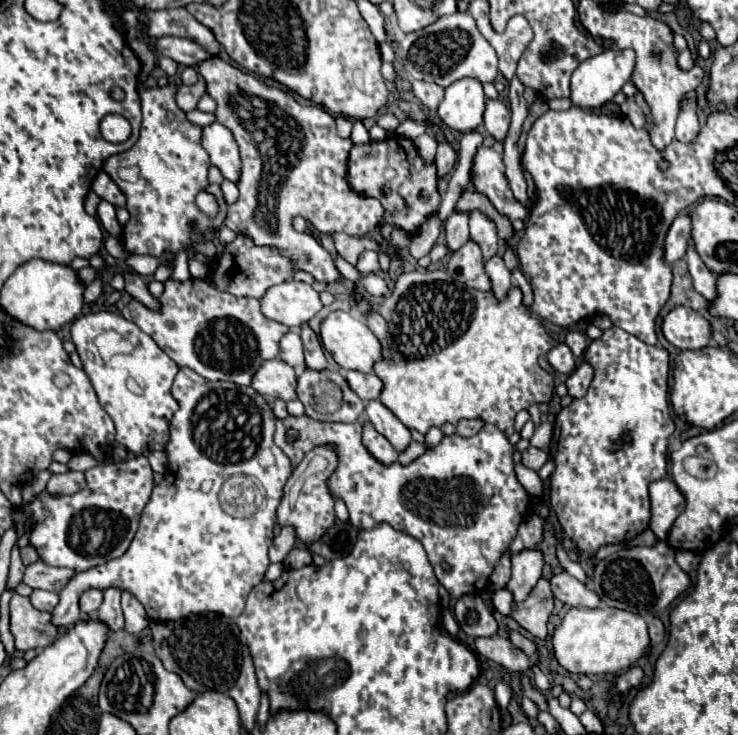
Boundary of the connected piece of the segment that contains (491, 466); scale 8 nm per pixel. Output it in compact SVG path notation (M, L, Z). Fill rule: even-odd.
M287 416L285 420L277 420L275 444L289 456L293 466L297 466L299 460L303 460L305 452L309 452L315 446L327 446L327 444L335 446L339 466L335 474L329 478L329 490L335 498L341 498L347 504L351 524L355 524L355 528L359 530L371 530L377 524L385 522L391 528L417 538L427 552L427 558L435 570L439 584L451 594L453 600L457 600L463 594L479 594L483 592L483 588L489 586L489 576L495 564L499 562L501 554L507 550L511 540L515 538L519 524L529 516L527 508L531 496L519 484L513 470L515 448L511 446L507 436L493 424L485 424L475 436L469 438L463 438L459 434L445 436L437 446L427 448L425 454L421 454L409 466L379 464L367 452L367 448L363 448L361 422L343 424L343 422L319 422L319 420L311 420L309 416L299 416L299 418ZM287 430L297 430L297 438L293 442L287 440ZM443 562L451 564L451 572L443 570L441 566Z

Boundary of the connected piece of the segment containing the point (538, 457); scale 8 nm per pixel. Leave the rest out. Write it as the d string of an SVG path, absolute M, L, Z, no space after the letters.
M529 446L527 450L523 450L523 464L535 472L539 472L539 468L547 462L547 454L539 448L533 448Z

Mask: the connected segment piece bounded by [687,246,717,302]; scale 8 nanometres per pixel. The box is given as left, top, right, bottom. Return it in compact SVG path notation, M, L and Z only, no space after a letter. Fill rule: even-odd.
M689 246L689 252L687 252L687 262L689 262L689 272L691 272L691 278L693 278L693 286L695 290L707 300L707 302L713 302L715 296L717 296L717 278L713 272L707 272L707 266L703 264L703 260L699 260L699 254L695 252L693 246Z

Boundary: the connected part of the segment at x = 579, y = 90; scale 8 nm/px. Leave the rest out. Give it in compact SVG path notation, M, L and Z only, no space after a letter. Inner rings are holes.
M605 48L601 54L583 60L571 76L571 100L581 108L599 108L609 102L621 88L631 80L635 68L635 52L633 50L613 50Z

